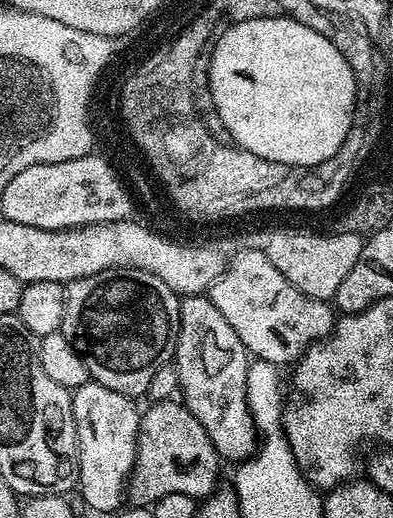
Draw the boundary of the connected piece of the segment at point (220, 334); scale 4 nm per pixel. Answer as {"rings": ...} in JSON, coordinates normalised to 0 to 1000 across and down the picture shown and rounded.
{"rings":[[[483,568],[461,575],[461,597],[448,608],[445,674],[455,761],[466,782],[517,819],[555,878],[585,884],[593,896],[641,884],[659,859],[654,822],[628,780],[636,697],[618,656],[567,618],[567,602],[547,595],[529,571]]]}

